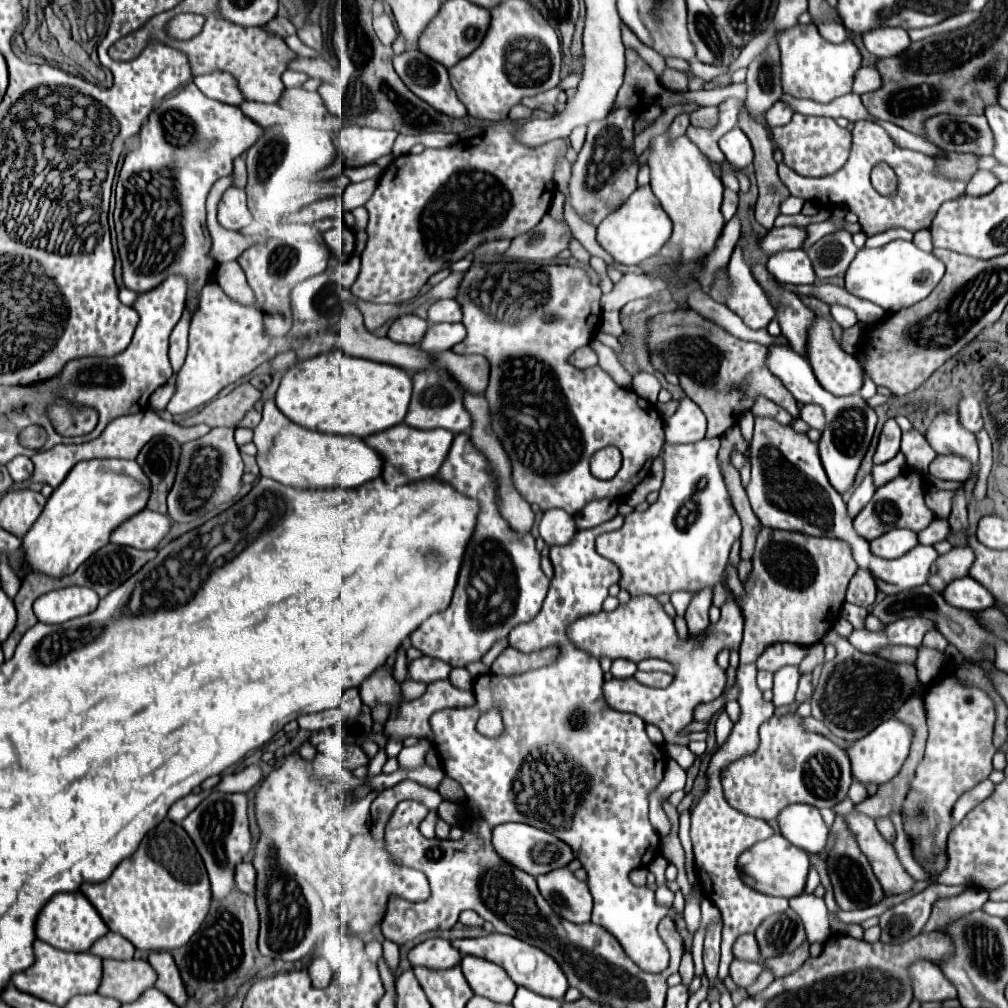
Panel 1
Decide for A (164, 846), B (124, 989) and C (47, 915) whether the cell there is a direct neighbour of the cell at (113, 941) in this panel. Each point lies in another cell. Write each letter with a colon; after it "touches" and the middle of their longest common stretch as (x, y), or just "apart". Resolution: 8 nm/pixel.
A: touches (125, 937)
B: touches (119, 959)
C: touches (97, 939)

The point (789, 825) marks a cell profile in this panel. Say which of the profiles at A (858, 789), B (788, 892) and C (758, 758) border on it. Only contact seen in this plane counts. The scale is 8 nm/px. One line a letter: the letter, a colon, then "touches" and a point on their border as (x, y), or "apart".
A: apart
B: touches (793, 843)
C: touches (797, 803)

